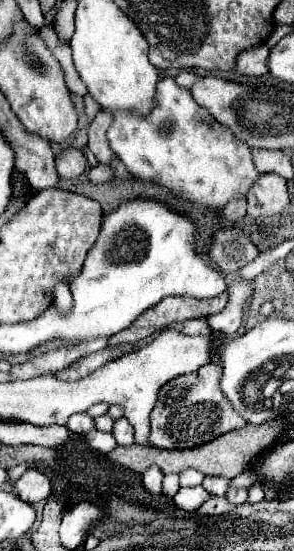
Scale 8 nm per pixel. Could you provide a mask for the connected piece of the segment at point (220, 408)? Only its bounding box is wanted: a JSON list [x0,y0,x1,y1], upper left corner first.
[151,362,247,450]

